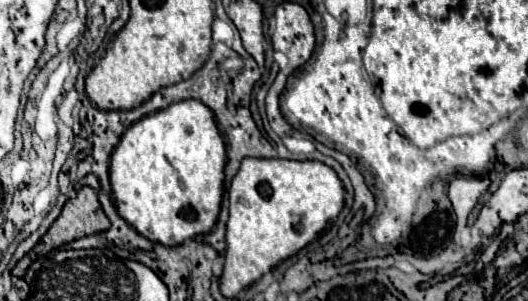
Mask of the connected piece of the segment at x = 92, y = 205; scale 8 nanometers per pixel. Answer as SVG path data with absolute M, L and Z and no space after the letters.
M83 186L75 198L67 200L61 216L53 222L47 234L37 244L37 254L47 254L53 248L59 248L67 242L79 240L83 236L91 236L97 232L105 232L111 226L105 216L99 198L93 188Z

